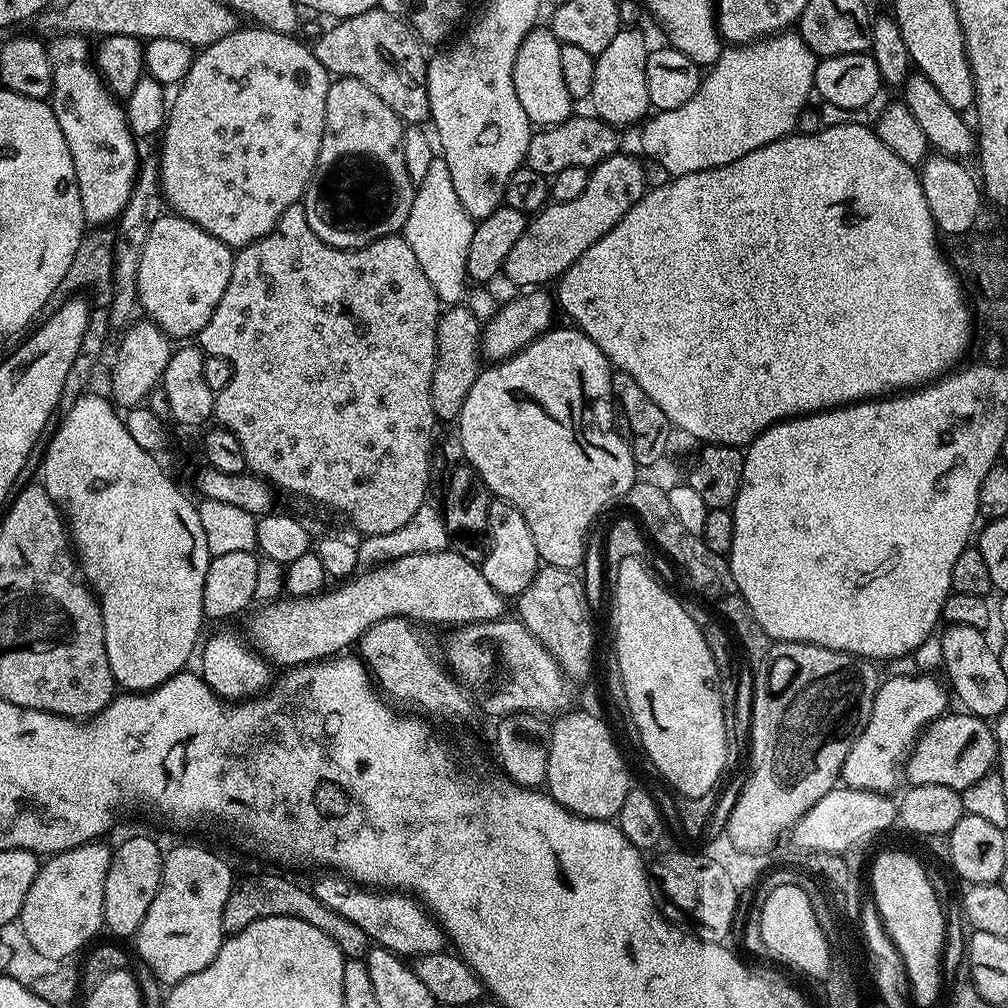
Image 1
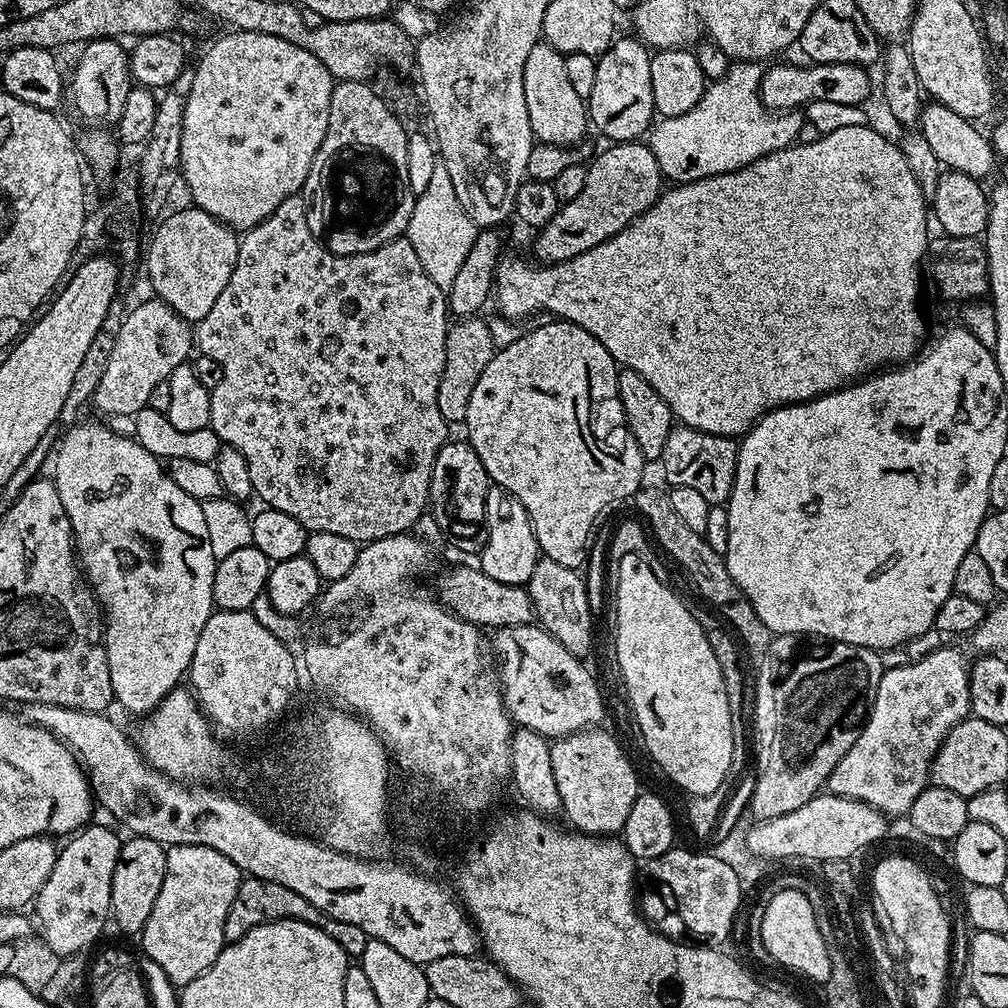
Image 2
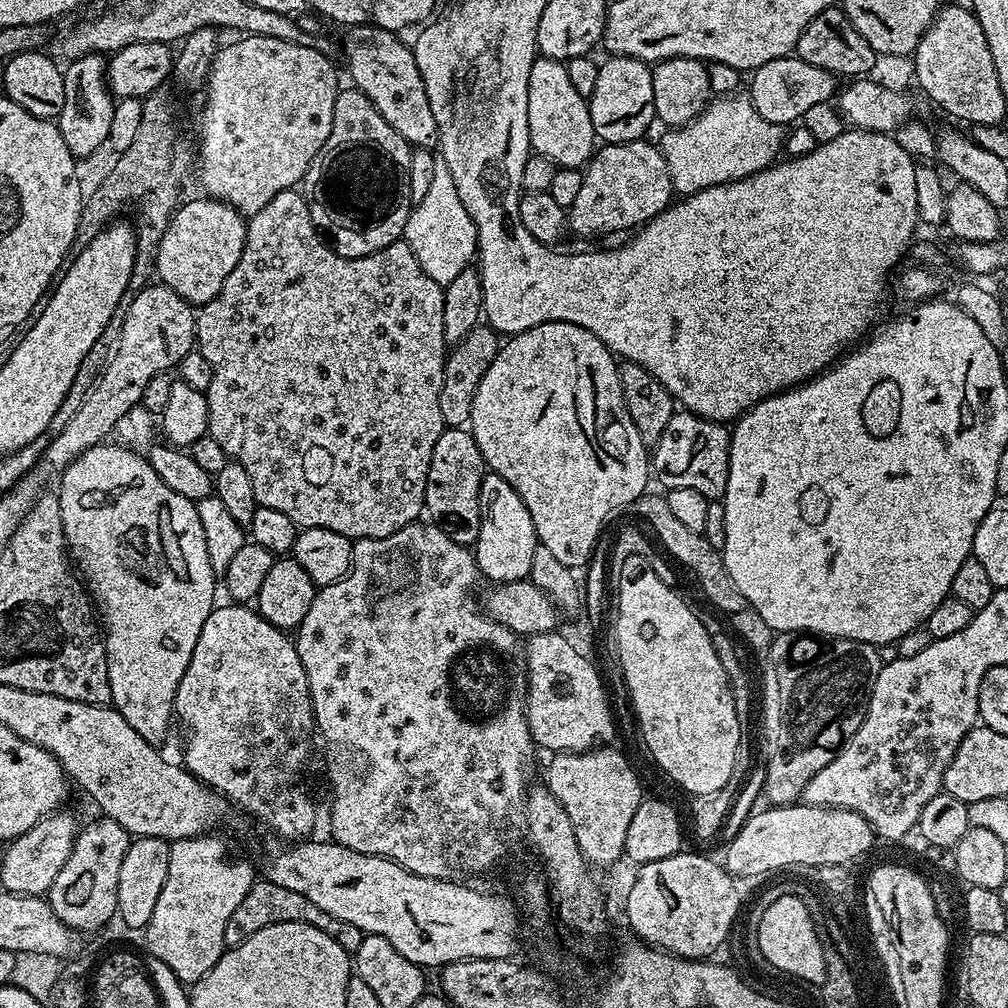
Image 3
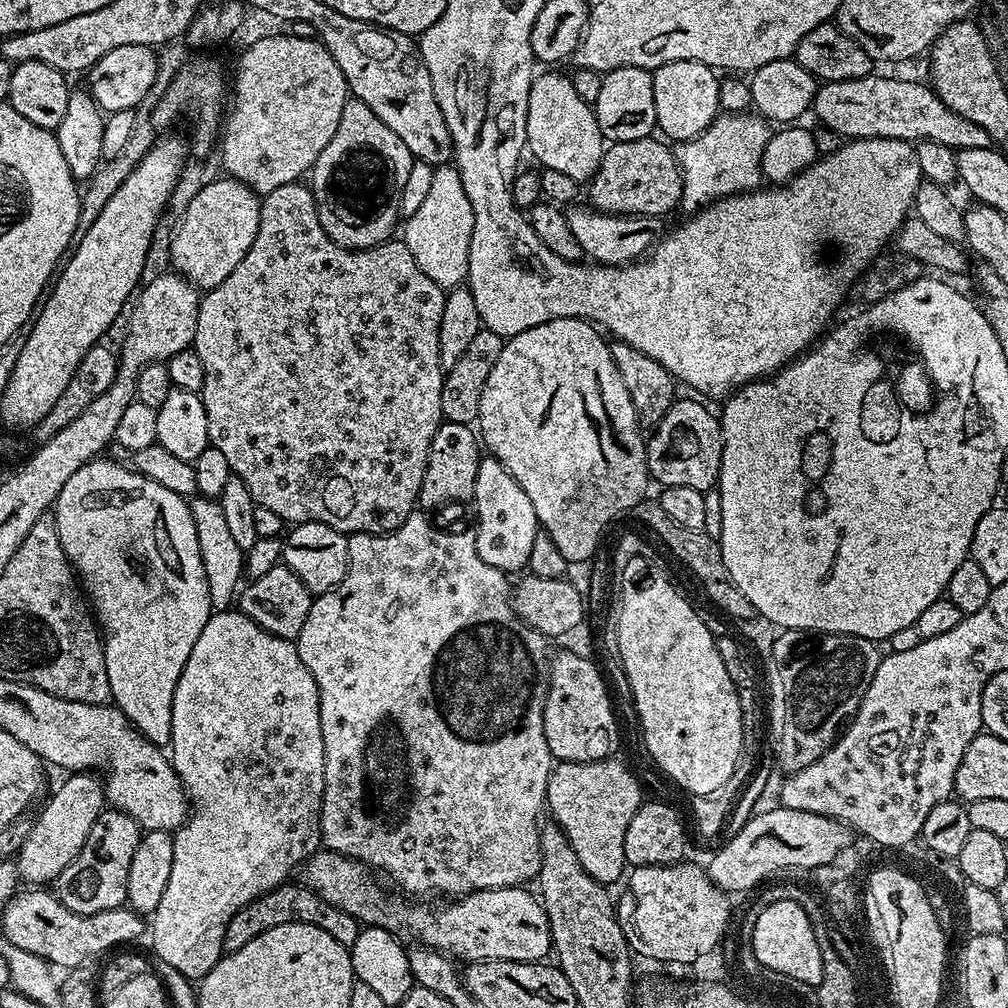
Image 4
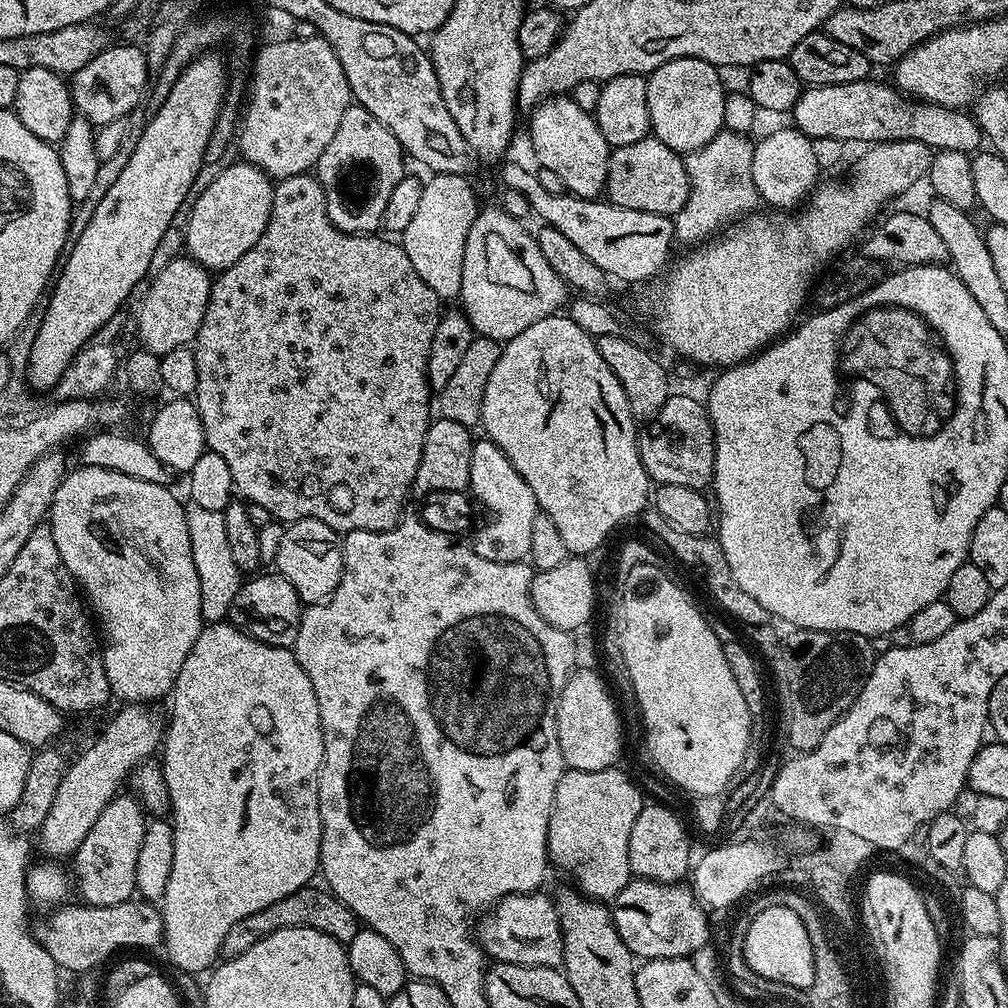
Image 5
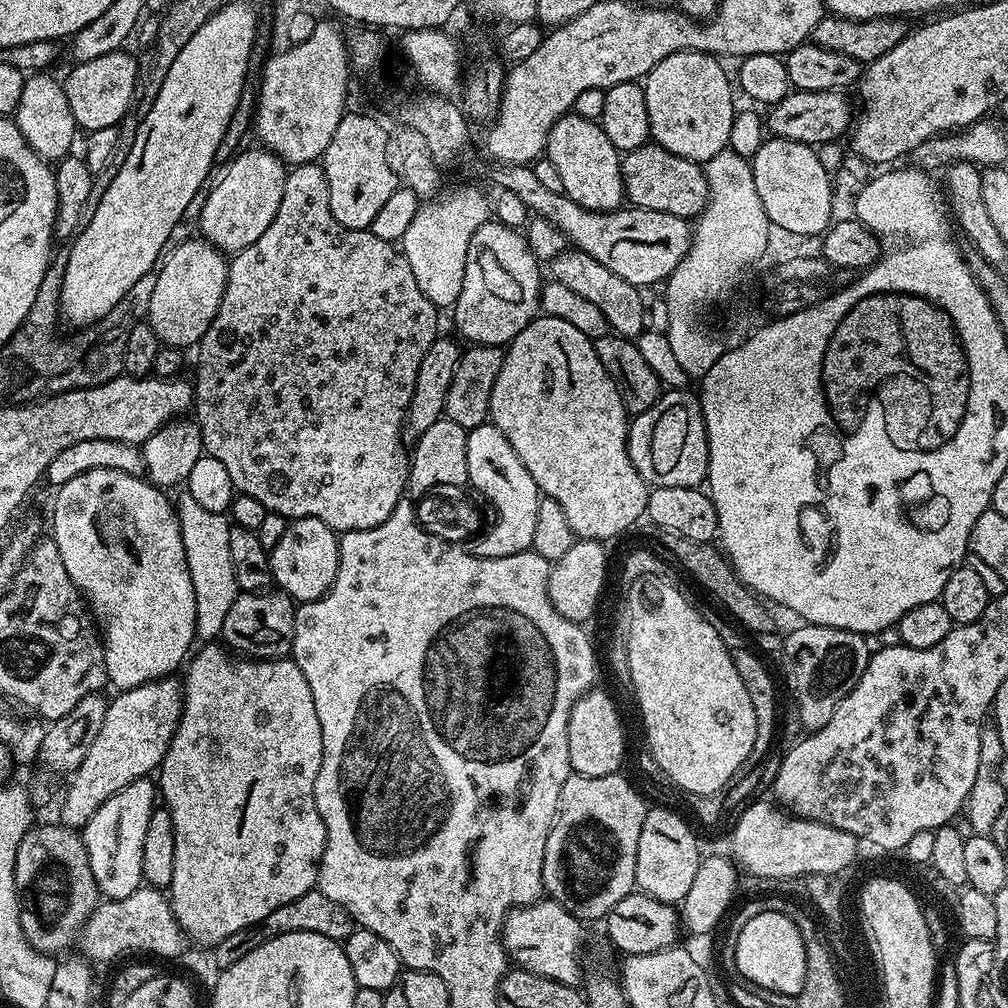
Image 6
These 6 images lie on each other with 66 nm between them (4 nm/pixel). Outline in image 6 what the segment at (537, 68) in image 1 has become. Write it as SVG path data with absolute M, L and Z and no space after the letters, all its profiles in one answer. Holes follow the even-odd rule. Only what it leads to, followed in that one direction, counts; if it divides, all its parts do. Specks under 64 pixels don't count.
M575 114L558 118L548 131L546 159L554 162L562 177L563 195L588 212L615 212L625 203L624 183L620 173L621 153L606 138L599 123Z

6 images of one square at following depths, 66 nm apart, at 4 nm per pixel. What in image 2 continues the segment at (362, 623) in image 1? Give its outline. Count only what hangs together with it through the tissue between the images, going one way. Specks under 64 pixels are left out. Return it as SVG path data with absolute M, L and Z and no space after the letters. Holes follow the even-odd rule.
M479 567L456 568L453 572L444 572L436 580L438 599L445 608L458 618L479 626L481 629L504 628L510 630L519 624L533 623L532 599L527 587L506 582L494 582Z

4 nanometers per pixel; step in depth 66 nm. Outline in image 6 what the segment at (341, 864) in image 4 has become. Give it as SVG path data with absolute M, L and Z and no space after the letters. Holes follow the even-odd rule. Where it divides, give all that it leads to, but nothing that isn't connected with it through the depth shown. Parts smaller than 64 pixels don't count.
M541 898L534 904L528 904L525 908L513 908L508 913L502 929L504 951L508 953L509 961L517 969L545 976L554 982L576 986L582 980L582 968L580 972L580 943L584 940L584 932L580 928L583 928L581 921L571 916L561 904L554 902L551 898Z

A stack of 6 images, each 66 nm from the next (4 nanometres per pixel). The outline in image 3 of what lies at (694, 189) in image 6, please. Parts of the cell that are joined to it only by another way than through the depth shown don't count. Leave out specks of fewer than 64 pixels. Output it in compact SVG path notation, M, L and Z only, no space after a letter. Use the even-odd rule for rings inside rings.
M648 138L597 147L583 173L578 199L566 212L566 228L571 235L604 236L627 228L639 229L674 200L666 158Z

